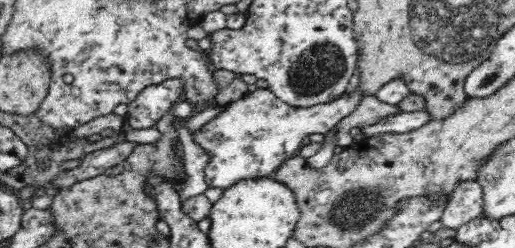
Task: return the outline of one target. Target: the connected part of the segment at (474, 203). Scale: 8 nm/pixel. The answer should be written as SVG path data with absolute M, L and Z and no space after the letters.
M477 180L459 181L440 220L445 228L458 229L483 211L482 186Z

